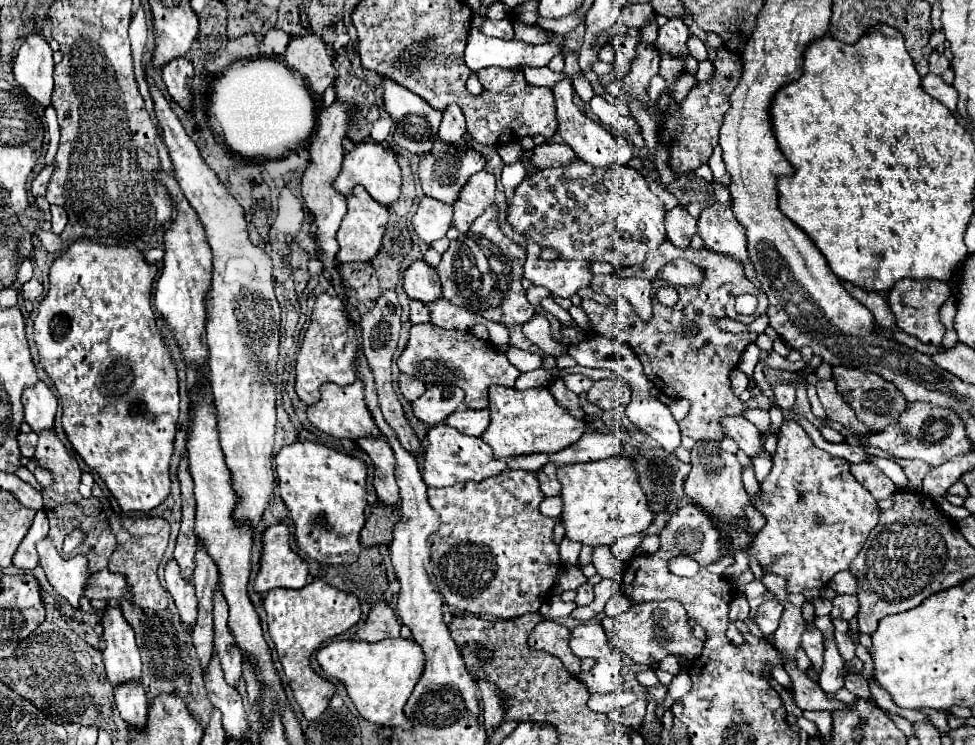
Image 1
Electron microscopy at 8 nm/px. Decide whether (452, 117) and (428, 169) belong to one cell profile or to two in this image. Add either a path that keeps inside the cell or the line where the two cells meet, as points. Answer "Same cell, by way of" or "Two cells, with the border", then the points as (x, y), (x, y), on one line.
Two cells, with the border (438, 139), (441, 139), (442, 143), (450, 145), (450, 147), (457, 148), (462, 155), (465, 155), (470, 147)

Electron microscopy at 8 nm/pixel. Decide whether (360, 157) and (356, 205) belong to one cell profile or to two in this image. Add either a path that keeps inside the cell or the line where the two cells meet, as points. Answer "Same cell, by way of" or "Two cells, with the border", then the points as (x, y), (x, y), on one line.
Two cells, with the border (347, 197), (353, 193), (353, 188), (362, 186), (371, 195), (373, 200), (376, 200), (381, 206), (388, 207)

